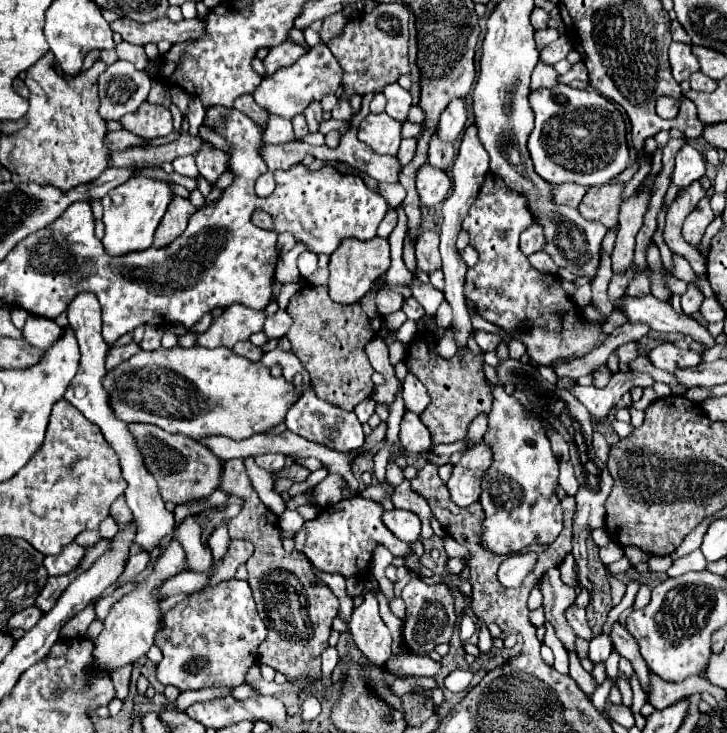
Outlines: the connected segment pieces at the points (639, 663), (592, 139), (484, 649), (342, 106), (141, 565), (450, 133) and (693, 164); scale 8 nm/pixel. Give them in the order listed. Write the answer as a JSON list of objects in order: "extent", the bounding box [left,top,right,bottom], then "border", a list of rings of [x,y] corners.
[{"extent":[610,622,650,692],"border":[[[618,622],[612,624],[612,628],[610,628],[610,638],[612,638],[612,642],[614,642],[614,648],[620,652],[620,656],[624,656],[624,658],[628,658],[628,660],[632,662],[632,666],[634,666],[640,682],[642,682],[642,688],[648,692],[648,686],[650,686],[650,682],[648,682],[648,668],[646,668],[646,662],[644,662],[642,656],[640,656],[638,642],[636,642],[636,640],[630,636],[630,632],[626,632],[626,628],[620,626]]]},{"extent":[528,84,630,188],"border":[[[558,84],[532,92],[530,108],[536,116],[536,124],[528,138],[528,150],[536,172],[550,184],[574,182],[586,188],[602,186],[628,168],[630,150],[626,122],[620,110],[598,92]]]},{"extent":[478,624,492,656],"border":[[[480,624],[480,642],[478,642],[478,648],[480,648],[482,656],[486,656],[492,650],[492,636],[490,636],[490,632],[488,632],[488,628],[484,624]]]},{"extent":[334,98,354,120],"border":[[[340,98],[338,104],[334,106],[334,118],[336,120],[350,120],[352,116],[354,116],[354,112],[352,112],[350,102],[346,98]]]},{"extent":[118,552,150,584],"border":[[[138,552],[136,556],[130,556],[130,560],[128,560],[128,564],[126,564],[126,570],[124,570],[122,576],[118,578],[118,582],[120,582],[120,584],[130,582],[134,576],[138,576],[138,574],[146,568],[148,562],[150,562],[150,556],[148,556],[146,552]]]},{"extent":[438,100,466,144],"border":[[[452,100],[450,106],[442,112],[440,116],[440,124],[438,124],[438,138],[446,140],[450,144],[454,144],[458,140],[458,136],[462,134],[466,124],[466,108],[464,108],[464,100]]]},{"extent":[670,146,706,190],"border":[[[684,146],[678,154],[676,154],[676,166],[674,172],[670,176],[670,184],[678,186],[680,190],[690,186],[694,180],[700,180],[700,176],[706,172],[706,164],[702,154],[692,148],[692,146]]]}]

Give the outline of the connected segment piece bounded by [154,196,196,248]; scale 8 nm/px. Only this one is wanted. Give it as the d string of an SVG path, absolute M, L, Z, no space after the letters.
M174 196L174 200L168 204L166 216L160 220L160 226L154 236L154 248L164 248L172 240L176 240L188 226L190 216L196 212L196 208L190 204L188 198Z

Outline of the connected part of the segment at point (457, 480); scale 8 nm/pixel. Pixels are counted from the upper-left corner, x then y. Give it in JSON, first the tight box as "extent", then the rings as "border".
{"extent":[448,444,492,506],"border":[[[476,444],[472,450],[468,450],[462,460],[454,466],[452,478],[448,480],[448,490],[452,500],[458,506],[470,506],[478,502],[480,498],[480,482],[482,474],[490,466],[492,454],[486,444]]]}

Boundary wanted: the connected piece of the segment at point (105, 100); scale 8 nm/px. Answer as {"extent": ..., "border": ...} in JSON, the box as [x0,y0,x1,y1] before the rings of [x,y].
{"extent":[98,60,150,120],"border":[[[116,60],[98,78],[100,116],[104,120],[120,120],[128,112],[136,112],[146,102],[150,92],[150,78],[136,70],[134,64]]]}

